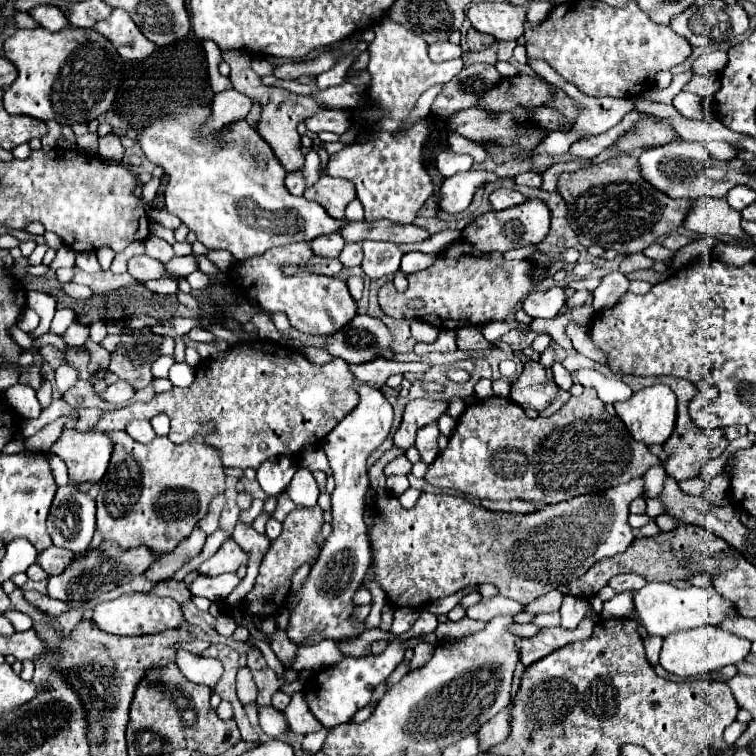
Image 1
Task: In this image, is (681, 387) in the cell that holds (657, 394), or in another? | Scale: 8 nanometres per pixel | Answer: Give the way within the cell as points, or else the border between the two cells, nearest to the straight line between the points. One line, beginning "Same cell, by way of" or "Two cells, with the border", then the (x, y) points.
Two cells, with the border (633, 392), (647, 386), (664, 384), (671, 387), (672, 391), (676, 394), (676, 424), (669, 439), (663, 445)

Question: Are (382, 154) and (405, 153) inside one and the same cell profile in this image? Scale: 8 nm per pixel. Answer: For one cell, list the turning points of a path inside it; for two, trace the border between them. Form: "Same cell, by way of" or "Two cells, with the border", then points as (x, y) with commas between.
Same cell, by way of (393, 148)

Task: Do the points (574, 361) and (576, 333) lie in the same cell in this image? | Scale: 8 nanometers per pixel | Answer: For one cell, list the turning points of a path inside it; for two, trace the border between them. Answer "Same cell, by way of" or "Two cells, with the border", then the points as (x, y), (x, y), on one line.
Two cells, with the border (572, 351), (576, 351), (592, 359), (592, 361), (596, 362), (597, 366)

